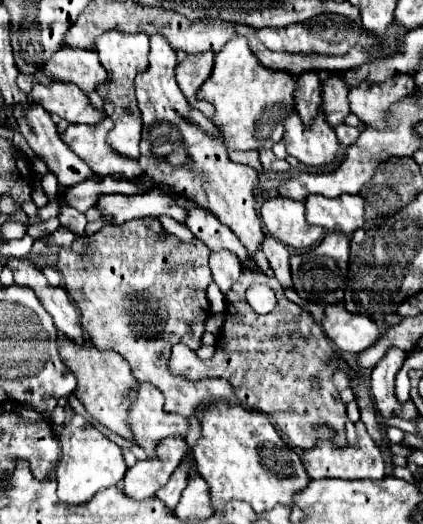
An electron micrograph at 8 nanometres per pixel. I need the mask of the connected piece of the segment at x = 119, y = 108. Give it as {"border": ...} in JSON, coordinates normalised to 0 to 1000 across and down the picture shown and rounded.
{"border":[[[258,59],[243,63],[229,78],[225,78],[225,94],[234,101],[234,113],[248,128],[248,135],[258,139],[253,155],[229,170],[234,181],[243,185],[243,212],[253,216],[253,223],[262,223],[267,231],[267,246],[253,258],[253,273],[258,281],[305,303],[329,303],[329,269],[333,269],[333,216],[324,208],[324,193],[319,193],[319,166],[314,166],[314,151],[329,135],[348,132],[348,105],[352,105],[352,71],[343,63],[324,63],[324,67],[291,67],[277,59]]]}

